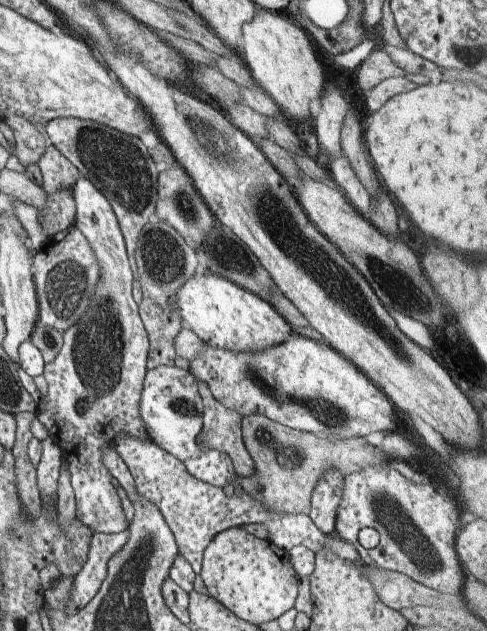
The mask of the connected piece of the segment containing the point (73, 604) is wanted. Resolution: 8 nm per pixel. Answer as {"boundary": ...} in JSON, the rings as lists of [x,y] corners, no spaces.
{"boundary":[[[129,529],[110,535],[93,532],[86,563],[74,576],[70,599],[66,605],[68,607],[67,615],[73,615],[94,599],[102,582],[106,579],[108,561],[122,549],[123,545],[126,545],[129,537]]]}

